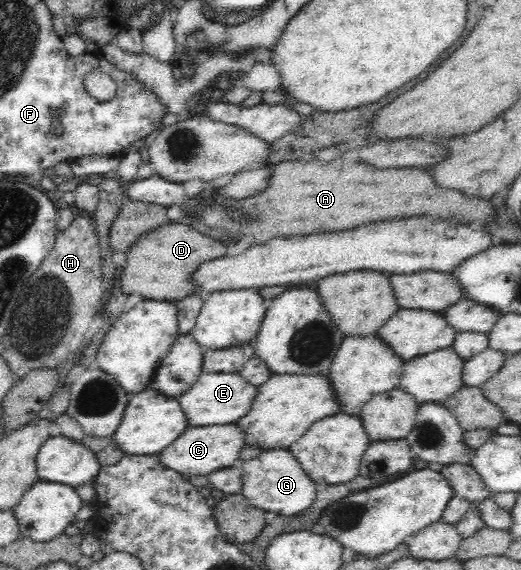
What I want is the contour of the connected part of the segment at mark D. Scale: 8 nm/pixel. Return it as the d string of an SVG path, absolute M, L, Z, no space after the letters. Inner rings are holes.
M178 222L164 223L164 225L154 230L144 233L134 241L134 245L128 249L127 263L124 268L119 269L121 291L125 295L139 294L145 300L155 300L167 302L178 302L187 296L192 296L199 291L199 287L193 283L193 274L200 268L200 265L208 261L216 260L226 256L227 244L214 240L206 234L195 230L191 226Z

